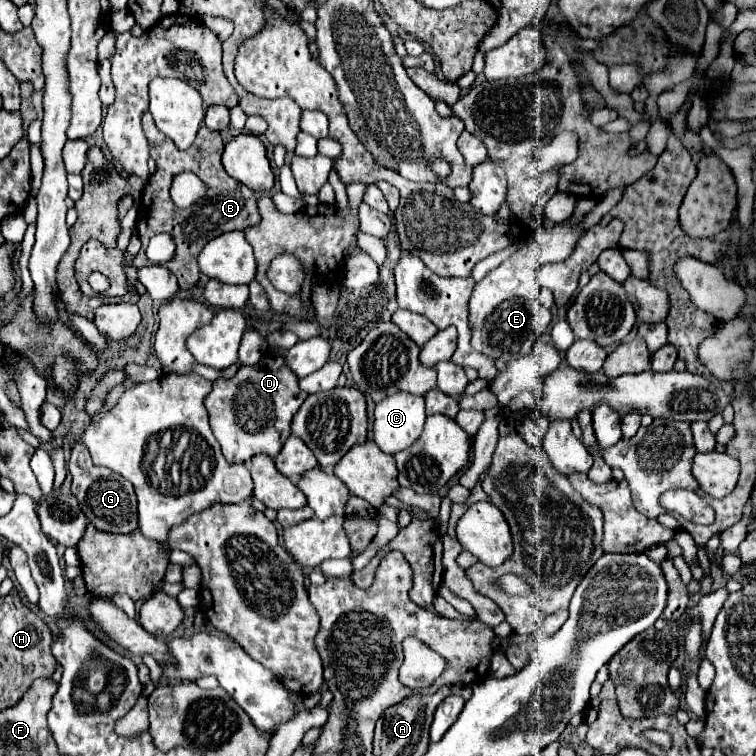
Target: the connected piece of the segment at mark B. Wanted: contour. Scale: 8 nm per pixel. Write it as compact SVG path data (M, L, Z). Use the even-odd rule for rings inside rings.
M148 111L142 117L142 127L144 127L144 135L146 135L146 139L150 143L150 157L156 159L158 169L156 169L154 175L150 175L150 179L146 181L144 193L142 193L144 209L138 211L138 235L140 235L140 241L142 241L142 249L134 257L132 265L136 265L136 267L150 265L152 261L148 261L148 257L146 257L146 247L148 247L150 237L158 235L158 233L168 233L168 235L172 235L172 239L176 243L176 253L174 253L174 257L170 261L166 261L166 267L178 277L178 285L182 289L192 289L198 283L198 277L200 277L198 259L196 259L198 251L210 239L218 237L220 233L234 231L234 229L244 231L246 227L252 227L252 225L256 225L260 221L258 207L256 207L256 195L248 187L242 187L236 179L232 179L224 171L224 167L220 163L220 155L222 155L222 149L224 149L220 133L210 131L206 125L202 125L198 135L196 135L196 141L192 143L192 147L186 149L186 151L180 151L172 143L172 139L168 139L164 133L160 133L156 129L156 125L152 121L152 115ZM182 171L196 173L208 185L204 205L200 205L196 209L180 211L172 203L168 189L170 189L172 177L182 173Z

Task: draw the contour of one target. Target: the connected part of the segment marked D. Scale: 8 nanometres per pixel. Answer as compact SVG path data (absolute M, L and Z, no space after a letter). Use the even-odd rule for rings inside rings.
M266 351L256 365L240 365L232 379L214 381L214 389L206 395L204 405L224 459L228 463L246 463L256 453L264 453L274 459L290 437L290 421L306 397L308 393L300 391L298 377L286 367L284 357L272 351Z

